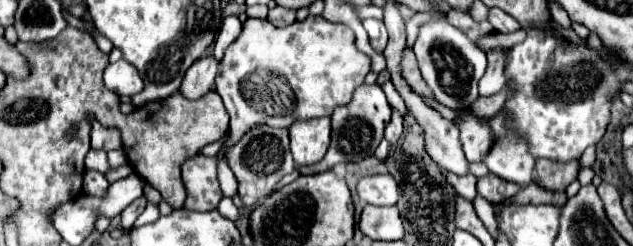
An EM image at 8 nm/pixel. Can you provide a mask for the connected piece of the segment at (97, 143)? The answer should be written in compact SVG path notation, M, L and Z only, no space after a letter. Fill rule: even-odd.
M90 117L92 124L92 148L102 150L118 150L122 148L122 136L118 128L104 128L95 118Z

